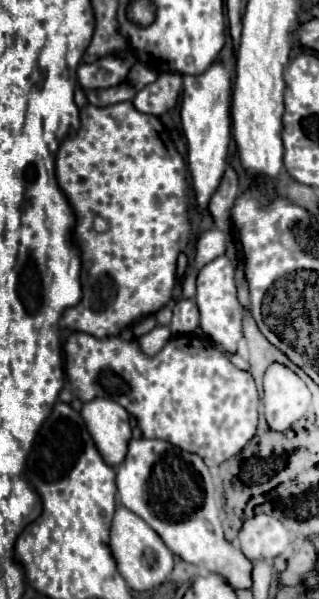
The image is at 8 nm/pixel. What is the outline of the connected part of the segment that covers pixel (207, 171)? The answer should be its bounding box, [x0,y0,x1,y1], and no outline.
[182,62,230,212]

